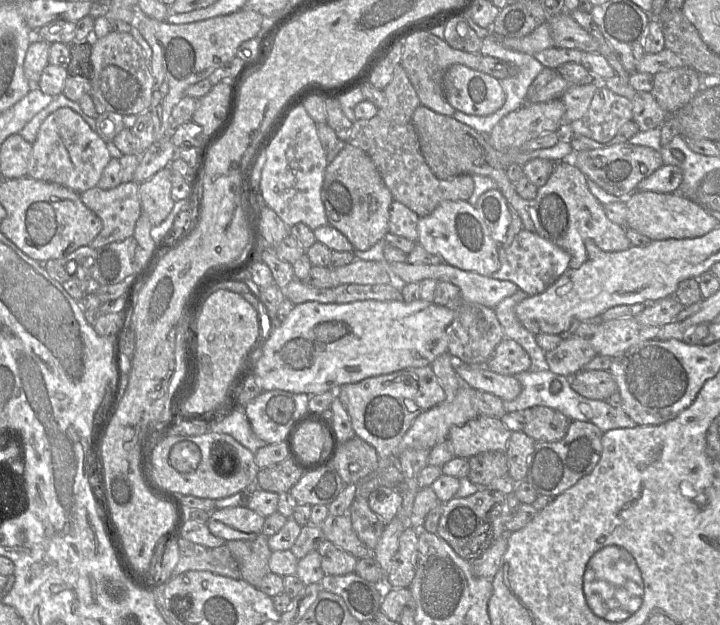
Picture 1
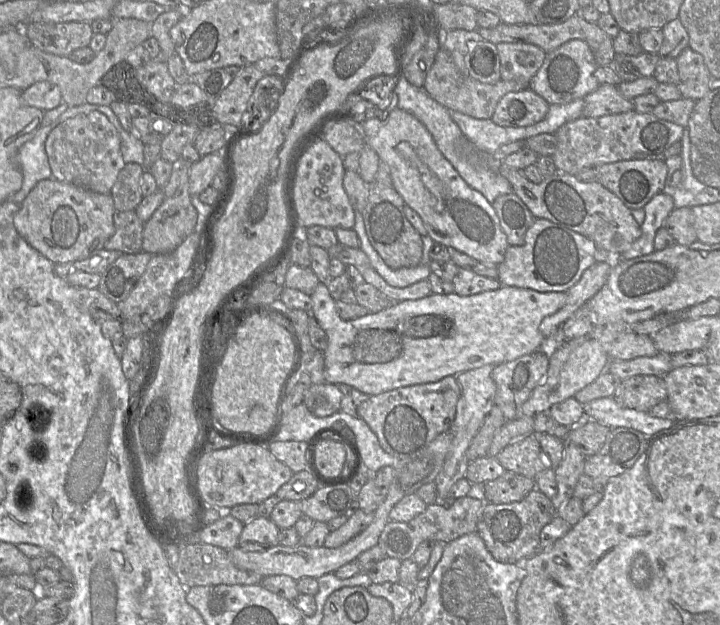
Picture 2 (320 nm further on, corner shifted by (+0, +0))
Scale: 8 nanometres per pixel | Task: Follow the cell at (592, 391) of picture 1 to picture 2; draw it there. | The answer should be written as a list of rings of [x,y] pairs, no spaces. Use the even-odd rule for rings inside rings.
[[[637,375],[619,384],[612,398],[620,406],[650,412],[656,404],[667,400],[663,376]]]

